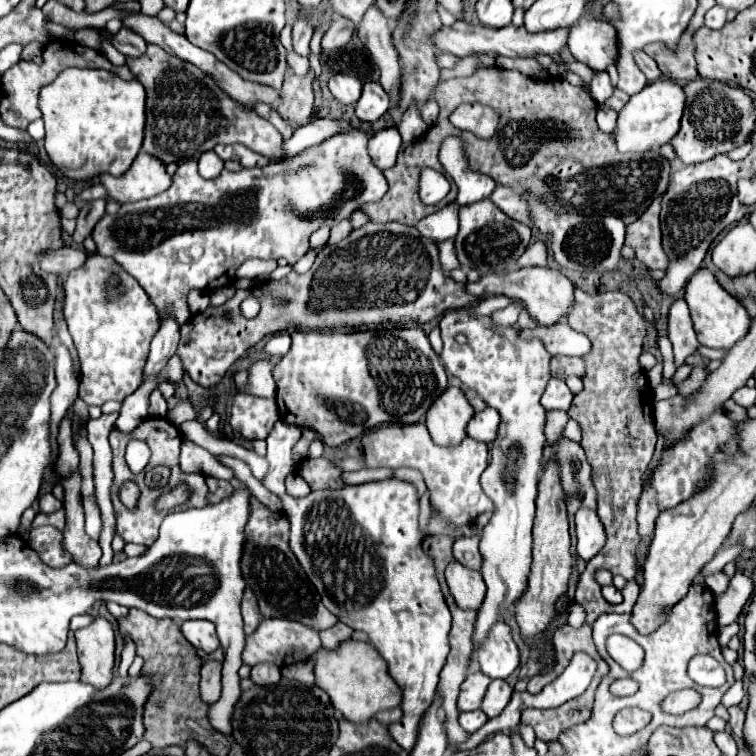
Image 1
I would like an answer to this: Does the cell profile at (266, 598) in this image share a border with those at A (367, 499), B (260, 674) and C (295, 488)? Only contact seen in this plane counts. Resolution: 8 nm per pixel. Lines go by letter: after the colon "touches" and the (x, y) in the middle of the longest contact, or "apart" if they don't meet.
A: touches (305, 571)
B: apart
C: apart

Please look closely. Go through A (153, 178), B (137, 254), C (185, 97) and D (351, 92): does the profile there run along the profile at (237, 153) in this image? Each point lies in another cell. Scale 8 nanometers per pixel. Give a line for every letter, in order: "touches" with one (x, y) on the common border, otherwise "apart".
A: apart
B: touches (255, 166)
C: touches (243, 145)
D: apart

